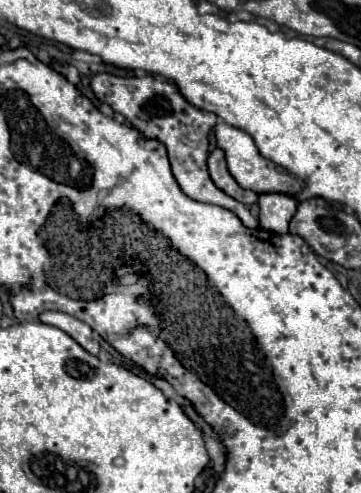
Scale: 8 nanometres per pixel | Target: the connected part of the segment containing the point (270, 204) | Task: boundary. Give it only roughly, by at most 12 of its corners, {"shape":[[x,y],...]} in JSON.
{"shape":[[262,194],[260,226],[286,234],[294,196]]}

